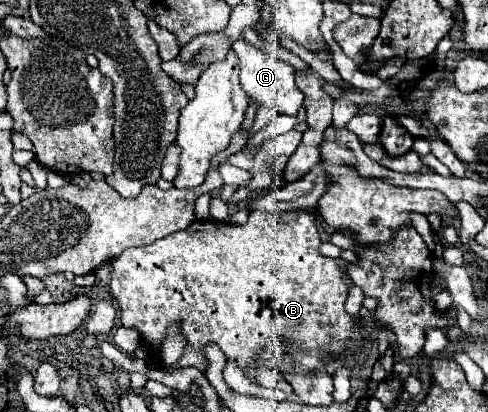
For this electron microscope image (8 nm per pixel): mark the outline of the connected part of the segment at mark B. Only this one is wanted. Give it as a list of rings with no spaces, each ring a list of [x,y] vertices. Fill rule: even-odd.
[[[251,212],[249,214],[249,220],[247,224],[243,226],[237,226],[237,224],[225,224],[225,222],[215,222],[215,220],[195,220],[193,224],[189,224],[185,230],[179,230],[175,234],[169,234],[161,240],[155,240],[151,246],[143,246],[143,248],[129,248],[127,252],[123,252],[121,256],[117,256],[113,260],[113,276],[111,276],[111,282],[109,282],[109,290],[113,294],[113,298],[117,298],[119,302],[119,318],[121,318],[121,324],[123,326],[135,326],[141,334],[141,340],[143,344],[153,350],[153,346],[157,346],[161,340],[163,340],[163,334],[165,334],[165,328],[171,324],[171,322],[177,322],[183,330],[183,336],[187,338],[189,346],[187,346],[187,352],[183,354],[183,358],[179,360],[179,368],[183,366],[195,366],[199,370],[203,370],[207,366],[207,362],[203,360],[203,356],[199,356],[199,348],[207,342],[217,342],[217,346],[225,352],[227,360],[235,360],[243,372],[249,376],[249,366],[255,364],[265,364],[269,368],[277,368],[275,364],[281,360],[281,372],[309,372],[313,370],[319,360],[323,360],[329,352],[333,356],[339,356],[339,354],[347,354],[347,352],[359,352],[361,348],[361,332],[357,332],[357,326],[353,322],[353,316],[347,314],[345,310],[345,298],[347,298],[347,284],[343,282],[343,276],[341,276],[341,268],[337,266],[337,262],[333,258],[325,258],[321,252],[319,252],[319,244],[321,244],[321,238],[319,238],[319,232],[317,232],[317,226],[315,226],[315,216],[311,212],[281,212],[281,214],[275,214],[275,212]]]

